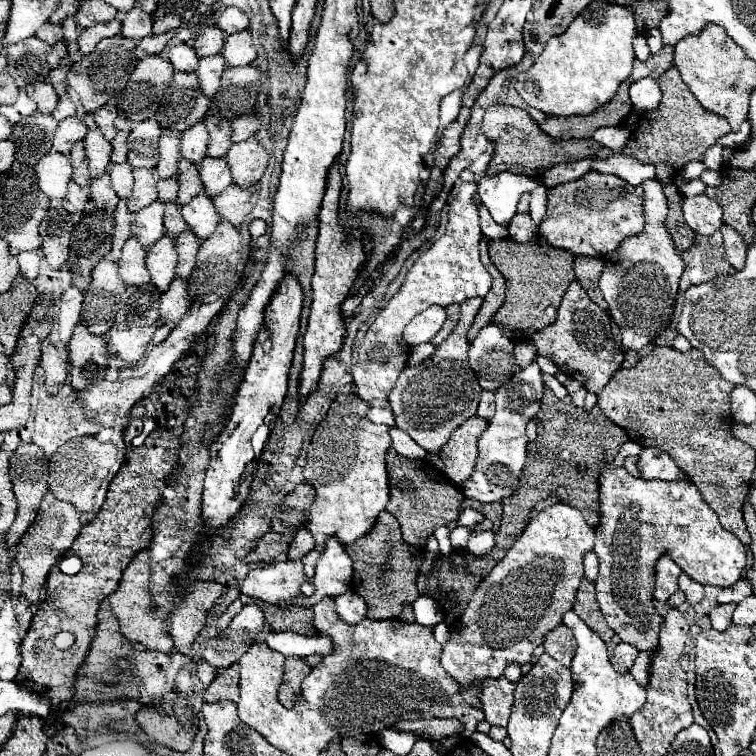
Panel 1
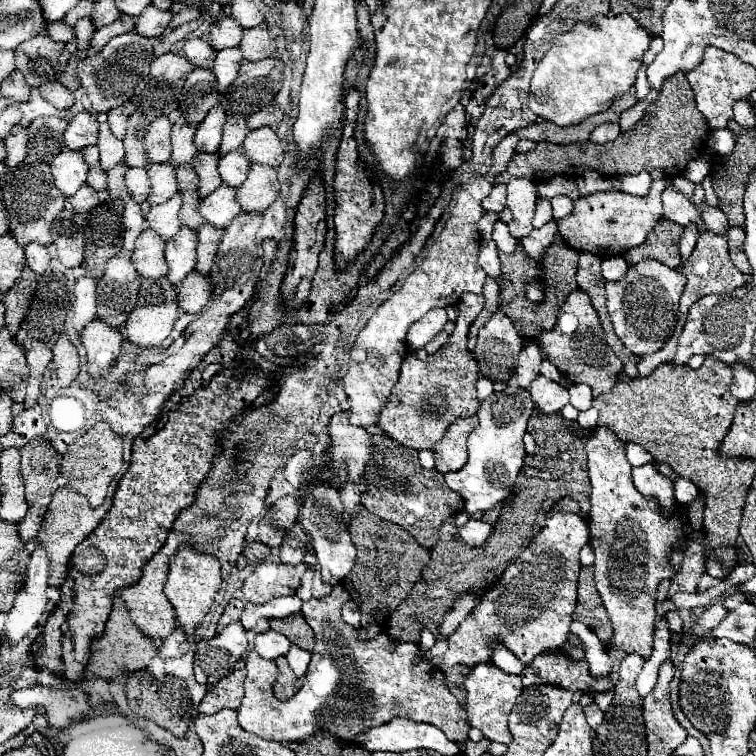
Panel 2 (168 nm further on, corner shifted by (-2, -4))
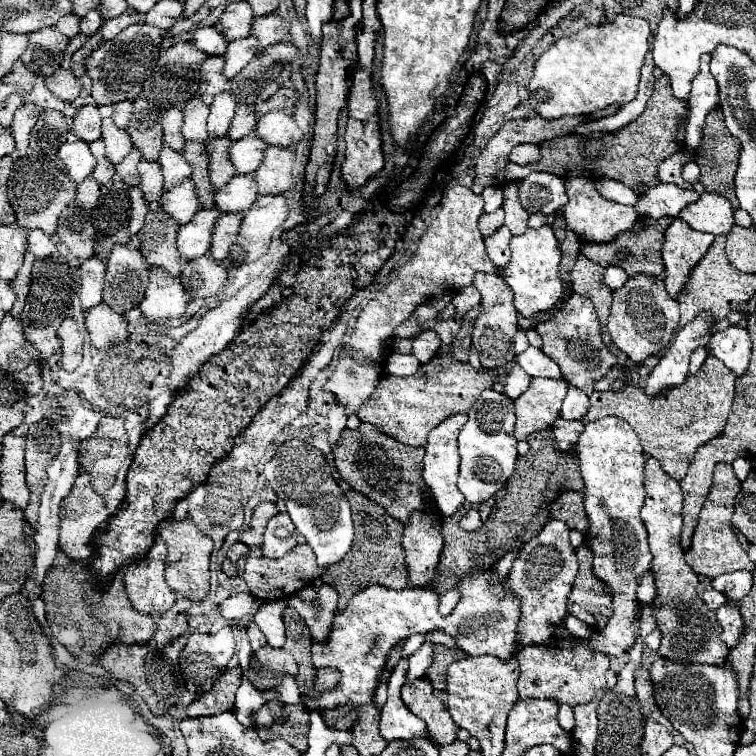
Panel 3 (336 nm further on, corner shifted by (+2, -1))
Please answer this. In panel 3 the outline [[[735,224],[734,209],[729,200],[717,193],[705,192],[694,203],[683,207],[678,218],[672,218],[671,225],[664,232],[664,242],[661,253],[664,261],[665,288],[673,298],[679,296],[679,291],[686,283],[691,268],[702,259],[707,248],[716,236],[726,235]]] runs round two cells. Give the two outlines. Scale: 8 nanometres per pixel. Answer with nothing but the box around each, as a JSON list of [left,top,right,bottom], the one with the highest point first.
[[678,192,735,235],[661,218,716,298]]

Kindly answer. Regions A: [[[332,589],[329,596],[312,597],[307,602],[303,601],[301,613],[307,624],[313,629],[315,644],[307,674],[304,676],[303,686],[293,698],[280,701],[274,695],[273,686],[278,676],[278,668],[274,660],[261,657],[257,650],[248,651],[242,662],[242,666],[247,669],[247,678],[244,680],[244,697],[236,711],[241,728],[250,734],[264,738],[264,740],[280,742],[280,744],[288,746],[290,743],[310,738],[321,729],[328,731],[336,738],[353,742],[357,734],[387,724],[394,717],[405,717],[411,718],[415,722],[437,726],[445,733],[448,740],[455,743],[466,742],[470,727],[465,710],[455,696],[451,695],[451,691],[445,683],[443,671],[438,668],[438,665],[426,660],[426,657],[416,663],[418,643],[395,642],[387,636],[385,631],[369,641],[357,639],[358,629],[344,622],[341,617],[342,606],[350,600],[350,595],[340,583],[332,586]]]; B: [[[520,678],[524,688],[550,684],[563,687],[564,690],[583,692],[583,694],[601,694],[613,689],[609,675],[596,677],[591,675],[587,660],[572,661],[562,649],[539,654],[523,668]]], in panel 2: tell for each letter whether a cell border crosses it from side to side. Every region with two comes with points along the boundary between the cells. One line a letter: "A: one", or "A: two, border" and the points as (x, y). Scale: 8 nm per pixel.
A: one
B: one

